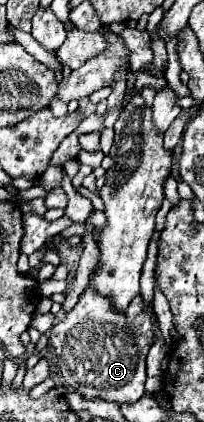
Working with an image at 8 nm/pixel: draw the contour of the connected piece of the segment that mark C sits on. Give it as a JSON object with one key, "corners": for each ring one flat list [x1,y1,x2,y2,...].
{"corners":[[88,284,76,308,50,330,50,344,64,382,84,400,102,398,130,404,146,394,146,354,154,344,154,330,154,310,142,296,130,302,126,314,114,314,110,300,90,290]]}

